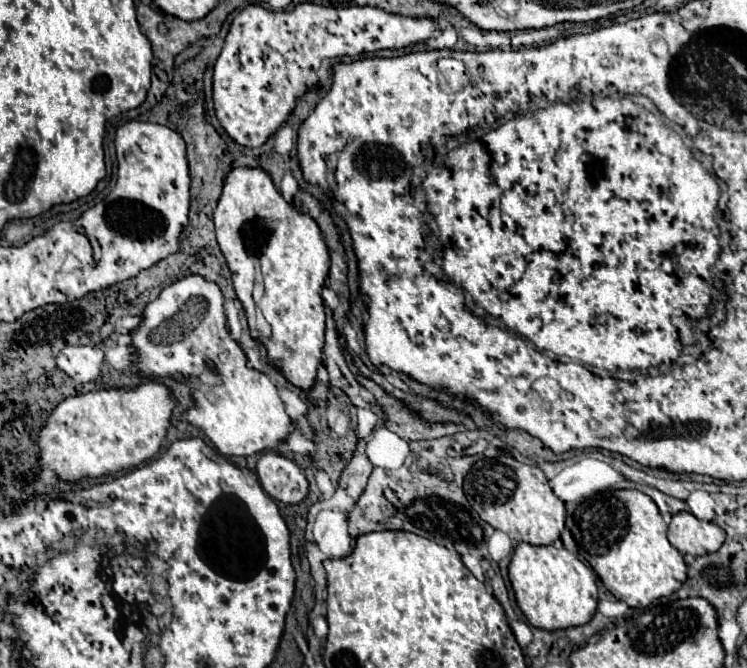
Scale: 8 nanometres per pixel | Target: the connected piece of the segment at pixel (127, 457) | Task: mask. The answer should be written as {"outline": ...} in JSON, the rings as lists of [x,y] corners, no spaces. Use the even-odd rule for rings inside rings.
{"outline":[[[156,379],[142,381],[136,387],[100,389],[68,397],[52,411],[46,425],[40,429],[40,469],[50,469],[52,473],[56,473],[56,477],[64,481],[78,481],[82,477],[102,477],[126,467],[136,467],[160,451],[162,439],[166,437],[170,427],[174,407],[176,399],[170,387]]]}

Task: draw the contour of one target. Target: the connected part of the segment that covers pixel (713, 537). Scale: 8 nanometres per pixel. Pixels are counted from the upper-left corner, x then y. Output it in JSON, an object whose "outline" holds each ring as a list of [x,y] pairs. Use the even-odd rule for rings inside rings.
{"outline":[[[676,513],[668,525],[668,541],[682,553],[708,555],[714,553],[726,539],[722,527],[712,521],[700,521],[692,513]]]}

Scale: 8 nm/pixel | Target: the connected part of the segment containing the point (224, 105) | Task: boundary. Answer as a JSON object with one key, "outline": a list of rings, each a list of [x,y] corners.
{"outline":[[[300,3],[296,5],[294,9],[284,10],[271,10],[258,4],[250,4],[250,7],[246,7],[244,11],[240,11],[232,25],[230,25],[230,31],[226,35],[226,43],[224,43],[224,49],[222,53],[218,55],[218,61],[214,65],[214,105],[216,105],[216,115],[218,119],[222,121],[226,133],[238,143],[238,145],[244,145],[244,147],[262,147],[270,135],[274,135],[280,125],[288,119],[288,115],[294,111],[298,99],[302,95],[306,95],[312,87],[318,85],[318,69],[320,69],[320,63],[322,59],[336,59],[336,57],[344,57],[346,53],[350,57],[356,57],[356,55],[362,55],[362,53],[374,53],[374,51],[380,51],[380,49],[404,49],[404,47],[410,47],[410,45],[418,45],[418,43],[426,43],[428,39],[432,37],[438,37],[442,33],[442,29],[438,27],[438,21],[434,21],[432,17],[402,17],[398,13],[386,13],[384,9],[374,9],[374,7],[324,7],[324,5],[316,5],[316,3]]]}

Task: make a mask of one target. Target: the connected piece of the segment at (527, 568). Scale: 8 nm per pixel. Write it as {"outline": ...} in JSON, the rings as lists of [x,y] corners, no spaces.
{"outline":[[[518,543],[510,561],[508,575],[512,589],[516,593],[518,607],[522,609],[526,619],[538,629],[556,631],[584,625],[596,613],[596,573],[564,547],[556,549],[554,545],[536,547],[530,543]]]}

